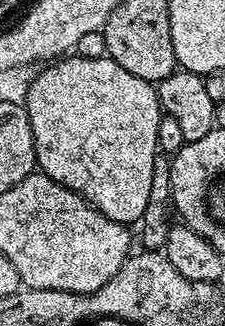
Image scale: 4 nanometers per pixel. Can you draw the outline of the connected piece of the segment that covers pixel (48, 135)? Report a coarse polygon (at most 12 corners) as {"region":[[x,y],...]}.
{"region":[[113,59],[28,87],[39,174],[139,224],[157,88]]}

